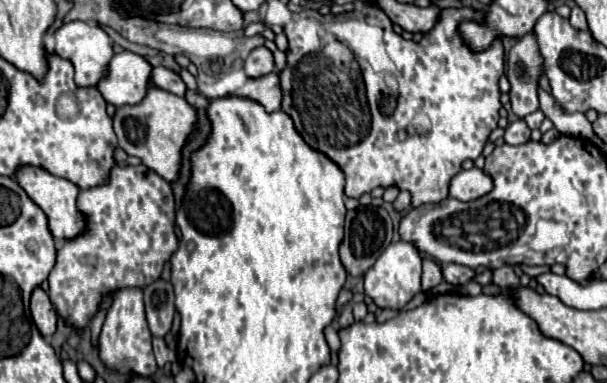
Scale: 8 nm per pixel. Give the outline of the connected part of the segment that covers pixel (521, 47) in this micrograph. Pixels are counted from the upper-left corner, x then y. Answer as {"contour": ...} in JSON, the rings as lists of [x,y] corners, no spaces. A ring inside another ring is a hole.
{"contour":[[[526,33],[506,55],[506,77],[510,79],[510,103],[516,117],[524,119],[538,109],[538,75],[542,55],[536,45],[534,33]]]}

